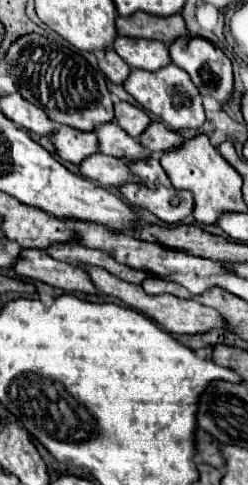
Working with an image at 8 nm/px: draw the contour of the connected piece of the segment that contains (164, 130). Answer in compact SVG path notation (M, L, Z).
M152 122L148 126L148 132L144 132L144 136L138 136L138 140L140 140L140 144L144 144L144 148L148 148L150 152L156 152L156 154L176 150L184 142L184 138L180 134L176 134L162 122Z

